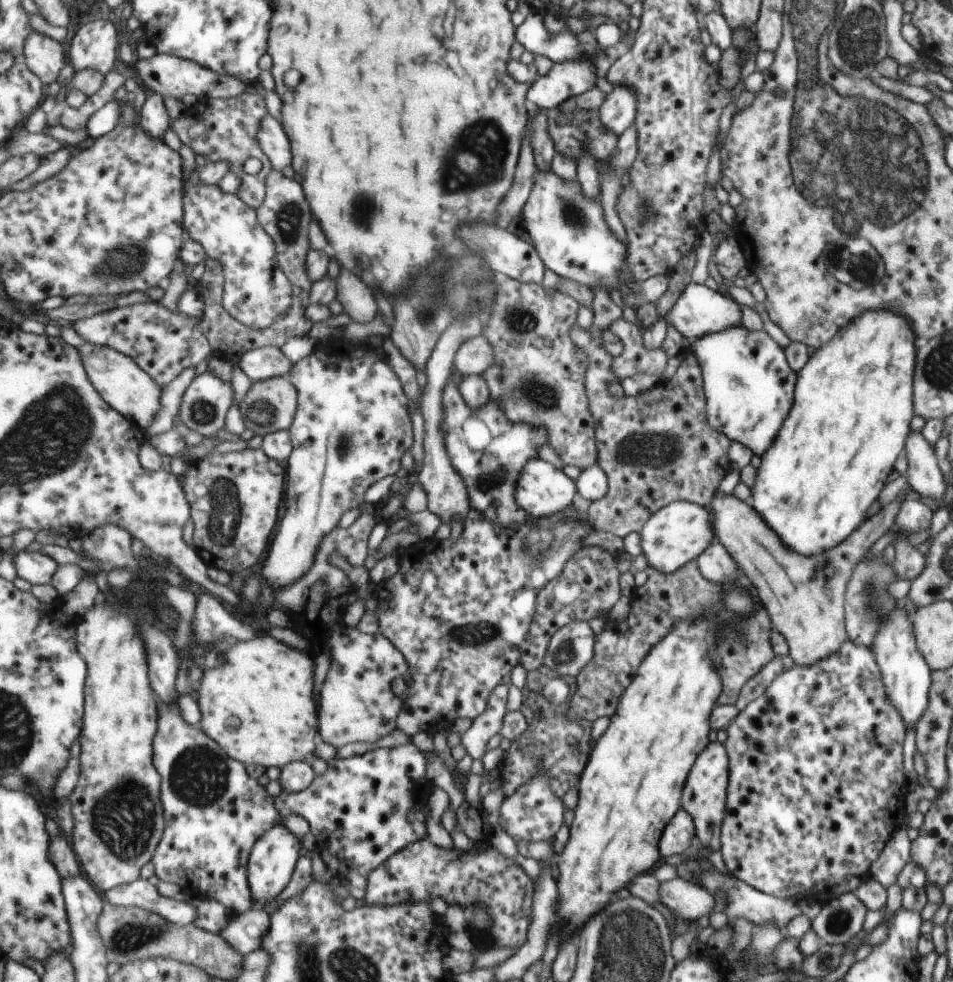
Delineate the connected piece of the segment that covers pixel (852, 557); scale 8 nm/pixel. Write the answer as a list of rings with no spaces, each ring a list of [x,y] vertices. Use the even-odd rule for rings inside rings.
[[[906,488],[906,489],[905,489],[905,490],[903,490],[903,491],[902,491],[902,492],[901,492],[901,493],[900,493],[900,494],[899,494],[899,495],[898,495],[898,496],[897,496],[897,497],[896,497],[896,498],[895,498],[895,499],[894,499],[894,501],[893,501],[893,502],[890,502],[890,503],[889,503],[889,504],[888,504],[888,505],[885,505],[885,506],[884,506],[884,507],[883,507],[883,508],[881,508],[881,510],[877,510],[877,512],[875,512],[875,513],[873,513],[873,514],[872,514],[872,515],[871,515],[871,518],[868,518],[868,519],[867,519],[867,520],[866,520],[866,521],[865,521],[865,522],[863,522],[863,524],[862,524],[862,525],[861,525],[861,526],[858,526],[858,528],[857,528],[857,529],[855,529],[855,530],[854,530],[854,532],[853,532],[853,533],[851,533],[851,534],[849,534],[849,536],[847,536],[847,538],[845,538],[845,540],[843,540],[843,542],[841,542],[841,544],[839,544],[839,545],[837,545],[837,546],[835,546],[835,548],[833,548],[833,549],[827,549],[827,550],[826,550],[826,552],[823,552],[823,553],[821,553],[821,554],[819,554],[819,555],[818,555],[818,554],[814,554],[814,555],[809,555],[809,556],[805,556],[805,555],[802,555],[802,554],[799,554],[799,553],[798,553],[798,552],[795,552],[795,551],[794,551],[794,550],[791,550],[791,549],[790,549],[790,548],[787,548],[787,547],[786,547],[786,546],[783,546],[783,544],[781,544],[781,539],[780,539],[780,538],[779,538],[779,537],[778,537],[778,535],[776,535],[776,534],[775,534],[775,533],[774,533],[774,532],[771,532],[771,530],[769,530],[769,528],[770,528],[770,526],[767,526],[767,523],[766,523],[766,522],[763,522],[763,519],[762,519],[762,515],[761,515],[761,516],[759,516],[759,513],[758,513],[758,511],[756,511],[756,510],[755,510],[755,509],[754,509],[754,507],[753,507],[753,506],[752,506],[752,507],[750,507],[750,506],[748,506],[748,505],[747,505],[747,504],[745,504],[745,503],[744,503],[744,502],[743,502],[743,501],[742,501],[742,500],[739,500],[739,499],[738,499],[738,498],[737,498],[737,497],[735,497],[735,496],[733,496],[733,494],[731,494],[731,495],[717,495],[717,494],[715,494],[715,498],[713,498],[713,500],[711,500],[711,501],[710,501],[710,506],[709,506],[709,508],[708,508],[708,510],[709,510],[709,511],[710,511],[710,517],[711,517],[711,518],[712,518],[712,522],[713,522],[713,531],[714,531],[714,536],[715,536],[715,540],[717,540],[717,541],[718,541],[718,542],[719,542],[719,543],[722,543],[722,545],[723,545],[723,546],[724,546],[724,547],[726,547],[726,550],[727,550],[727,551],[728,551],[728,552],[729,552],[729,553],[730,553],[730,554],[731,554],[731,556],[733,556],[733,559],[734,559],[734,561],[735,561],[735,562],[736,562],[736,563],[737,563],[737,565],[738,565],[738,568],[739,568],[739,572],[740,572],[740,573],[741,573],[741,574],[743,574],[743,575],[745,575],[745,576],[746,576],[746,577],[747,577],[747,580],[749,580],[749,582],[751,582],[751,584],[753,584],[753,590],[754,590],[754,592],[755,592],[755,596],[757,596],[757,600],[759,600],[759,602],[760,602],[760,604],[761,604],[761,606],[762,606],[762,607],[763,607],[763,608],[764,608],[764,609],[765,609],[765,610],[766,610],[766,613],[767,613],[767,614],[768,614],[768,615],[769,615],[769,617],[770,617],[770,623],[771,623],[771,624],[772,624],[772,628],[773,628],[773,629],[775,629],[775,630],[777,630],[777,632],[779,632],[779,634],[781,634],[781,636],[784,636],[784,639],[785,639],[785,640],[786,640],[786,643],[787,643],[787,646],[788,646],[788,655],[789,655],[789,656],[790,656],[790,657],[791,657],[791,660],[792,660],[792,662],[793,662],[793,664],[795,664],[795,665],[799,665],[799,666],[809,666],[809,665],[813,665],[813,664],[814,664],[814,662],[817,662],[817,661],[819,661],[819,660],[825,660],[825,658],[827,658],[827,656],[831,656],[831,655],[832,655],[832,654],[833,654],[833,653],[835,653],[835,652],[837,652],[837,650],[839,650],[839,648],[840,648],[840,646],[841,646],[841,644],[843,644],[843,643],[844,643],[844,642],[845,642],[845,641],[846,641],[846,640],[847,640],[847,639],[848,639],[848,636],[847,636],[847,630],[845,630],[845,624],[843,624],[843,618],[845,618],[845,614],[843,614],[843,612],[845,612],[845,608],[843,608],[843,606],[845,606],[845,588],[847,588],[847,581],[848,581],[848,580],[849,580],[849,578],[851,578],[851,573],[852,573],[852,572],[853,572],[853,569],[854,569],[854,568],[855,568],[855,565],[857,565],[857,564],[858,564],[858,562],[859,562],[859,561],[861,561],[861,560],[862,560],[862,559],[863,559],[863,556],[865,556],[865,554],[866,554],[866,553],[867,553],[867,552],[868,552],[868,551],[869,551],[869,548],[870,548],[870,547],[871,547],[871,545],[872,545],[872,544],[873,544],[873,543],[874,543],[874,542],[875,542],[875,541],[876,541],[876,540],[877,540],[877,539],[878,539],[878,538],[881,538],[881,536],[882,536],[882,535],[883,535],[883,534],[885,534],[885,533],[886,533],[886,532],[887,532],[887,531],[888,531],[888,530],[890,530],[890,529],[893,529],[893,528],[894,528],[894,518],[895,518],[895,517],[896,517],[896,516],[897,516],[897,512],[898,512],[898,510],[899,510],[899,509],[900,509],[900,508],[901,508],[901,506],[900,506],[900,504],[901,504],[901,503],[900,503],[900,502],[899,502],[899,500],[900,500],[900,499],[901,499],[901,494],[902,494],[902,493],[903,493],[903,492],[904,492],[904,491],[909,491],[909,490],[910,490],[910,489],[909,489],[909,488]]]

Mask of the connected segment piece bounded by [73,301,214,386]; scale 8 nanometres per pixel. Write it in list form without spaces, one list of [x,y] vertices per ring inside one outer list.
[[[161,301],[104,311],[77,321],[73,328],[85,342],[108,346],[134,358],[143,370],[163,386],[173,382],[186,368],[195,367],[214,354],[205,334],[201,332],[199,319],[173,312]]]

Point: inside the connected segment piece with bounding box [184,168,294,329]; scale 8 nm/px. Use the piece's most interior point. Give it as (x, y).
(256, 290)

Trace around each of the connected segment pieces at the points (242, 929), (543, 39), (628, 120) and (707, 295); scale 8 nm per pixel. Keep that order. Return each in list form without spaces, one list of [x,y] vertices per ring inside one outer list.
[[[255,906],[249,912],[232,914],[221,935],[246,957],[262,947],[270,926],[270,914],[261,906]]]
[[[531,11],[519,24],[517,33],[515,33],[515,42],[519,42],[524,50],[531,52],[533,55],[547,57],[553,63],[578,61],[581,57],[589,57],[591,62],[595,60],[590,48],[580,44],[569,30],[563,30],[557,34],[547,32],[543,26],[542,16],[538,12]]]
[[[619,85],[606,94],[601,106],[595,110],[602,125],[618,137],[629,125],[634,124],[636,94],[631,87]]]
[[[691,281],[685,285],[677,301],[663,318],[667,325],[673,326],[677,332],[692,341],[711,333],[739,326],[740,316],[738,304],[731,297]]]

